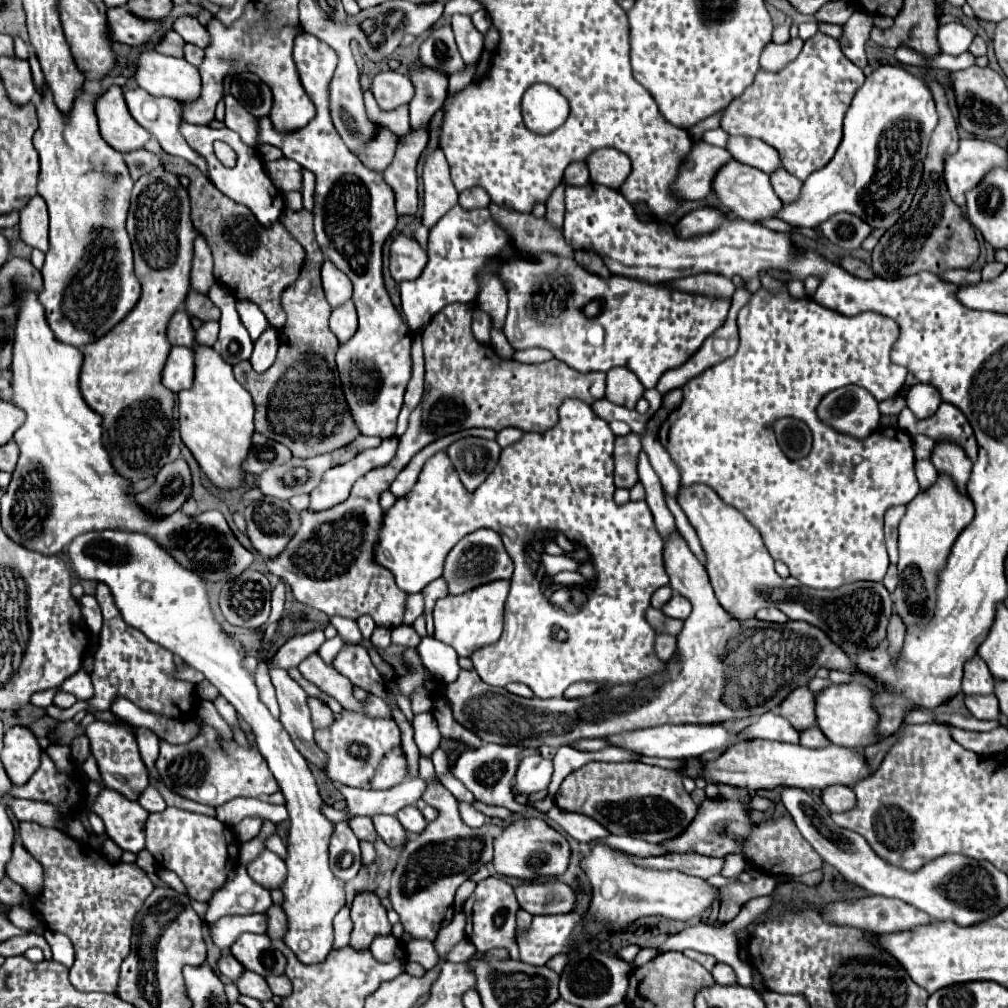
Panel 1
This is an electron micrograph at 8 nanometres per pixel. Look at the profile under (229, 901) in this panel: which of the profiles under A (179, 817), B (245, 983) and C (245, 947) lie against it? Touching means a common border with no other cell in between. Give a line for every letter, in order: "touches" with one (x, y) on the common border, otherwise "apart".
A: touches (224, 883)
B: apart
C: apart

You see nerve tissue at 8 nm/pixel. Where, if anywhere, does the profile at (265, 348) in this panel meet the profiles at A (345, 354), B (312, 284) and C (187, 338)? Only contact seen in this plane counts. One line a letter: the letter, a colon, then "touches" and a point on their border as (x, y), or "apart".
A: apart
B: touches (275, 358)
C: apart

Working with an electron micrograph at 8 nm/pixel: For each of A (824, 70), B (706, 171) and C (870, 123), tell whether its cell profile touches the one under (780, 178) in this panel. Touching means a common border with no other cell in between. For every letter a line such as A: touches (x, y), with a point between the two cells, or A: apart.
A: touches (793, 174)
B: apart
C: touches (798, 196)

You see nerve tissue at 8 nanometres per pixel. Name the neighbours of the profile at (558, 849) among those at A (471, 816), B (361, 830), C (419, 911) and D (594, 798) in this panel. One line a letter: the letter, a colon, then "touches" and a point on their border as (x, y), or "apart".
A: apart
B: apart
C: touches (493, 848)
D: apart

